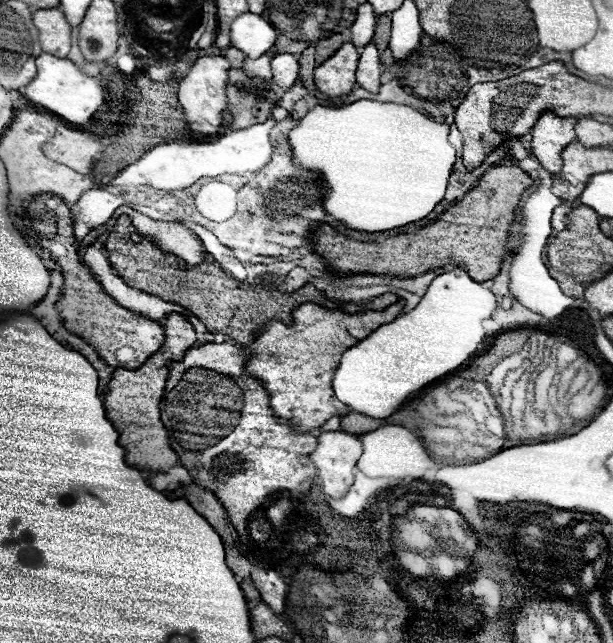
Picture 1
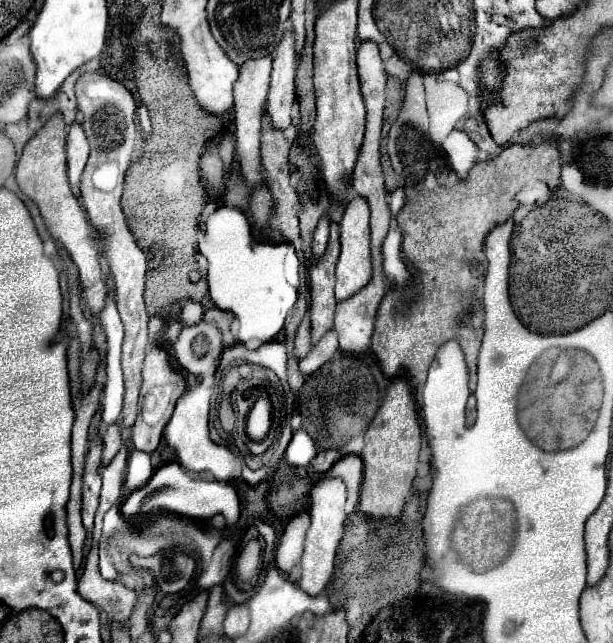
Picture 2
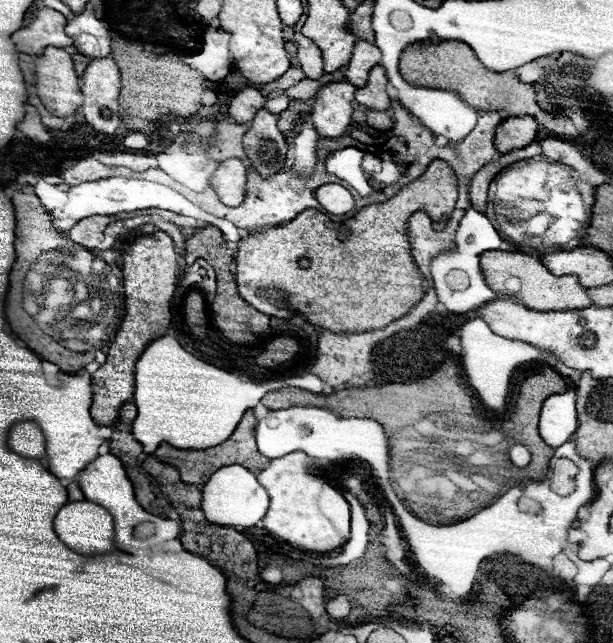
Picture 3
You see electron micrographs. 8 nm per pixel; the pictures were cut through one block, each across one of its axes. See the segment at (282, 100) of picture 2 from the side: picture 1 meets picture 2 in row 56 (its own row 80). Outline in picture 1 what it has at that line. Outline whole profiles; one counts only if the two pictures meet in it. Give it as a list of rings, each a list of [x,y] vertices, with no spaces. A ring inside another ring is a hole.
[[[276,54],[272,58],[272,72],[274,72],[274,84],[288,90],[298,80],[298,60],[294,54]]]

